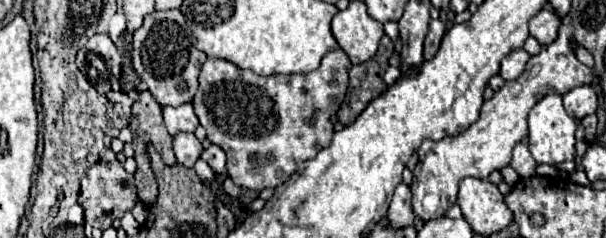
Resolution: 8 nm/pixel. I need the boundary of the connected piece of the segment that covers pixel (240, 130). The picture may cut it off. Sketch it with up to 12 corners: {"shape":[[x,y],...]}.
{"shape":[[344,50],[308,74],[206,60],[192,104],[236,186],[276,188],[330,144]]}

